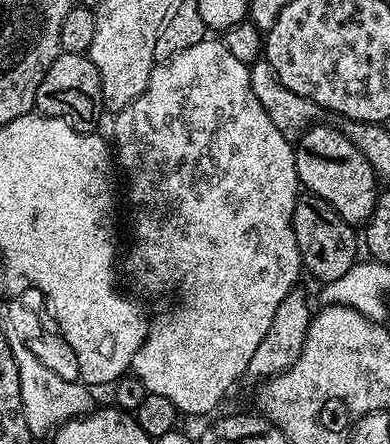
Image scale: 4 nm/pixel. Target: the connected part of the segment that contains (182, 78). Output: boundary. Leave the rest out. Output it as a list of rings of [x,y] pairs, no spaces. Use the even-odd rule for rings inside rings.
[[[205,39],[194,43],[194,47],[190,47],[186,51],[178,51],[178,55],[174,55],[168,61],[159,62],[152,67],[150,75],[150,83],[146,83],[146,91],[142,91],[142,95],[138,95],[138,99],[134,99],[134,103],[130,103],[124,109],[119,110],[115,114],[116,122],[112,125],[112,133],[116,136],[116,145],[114,141],[114,157],[118,162],[118,169],[124,172],[124,177],[128,180],[128,205],[132,208],[132,246],[128,249],[128,258],[122,261],[122,269],[128,272],[128,277],[140,289],[145,289],[148,293],[172,293],[177,289],[180,292],[180,301],[184,304],[184,309],[177,311],[173,317],[168,317],[165,321],[160,321],[151,326],[148,331],[148,338],[142,343],[142,347],[138,347],[138,355],[134,355],[132,367],[130,370],[132,377],[142,379],[142,387],[146,387],[148,393],[154,395],[163,395],[166,399],[170,399],[170,403],[174,403],[174,407],[181,414],[189,413],[192,417],[200,417],[203,413],[208,413],[211,409],[216,409],[220,405],[220,400],[227,395],[232,389],[232,384],[239,377],[243,378],[248,372],[248,364],[250,358],[254,355],[254,350],[258,348],[258,343],[262,343],[262,338],[266,335],[266,330],[270,328],[270,323],[274,319],[274,311],[278,311],[278,305],[282,303],[282,299],[286,299],[286,295],[290,295],[290,291],[297,288],[296,281],[302,277],[302,266],[300,264],[300,252],[298,251],[298,243],[294,239],[294,227],[292,226],[292,216],[294,215],[294,203],[298,194],[301,192],[302,186],[298,175],[296,174],[296,150],[293,142],[286,139],[286,135],[282,135],[282,131],[278,131],[278,127],[274,127],[274,123],[270,120],[270,115],[266,115],[266,111],[262,108],[262,103],[258,103],[258,95],[254,95],[254,87],[250,87],[250,68],[241,60],[236,59],[234,55],[227,50],[223,40]]]

